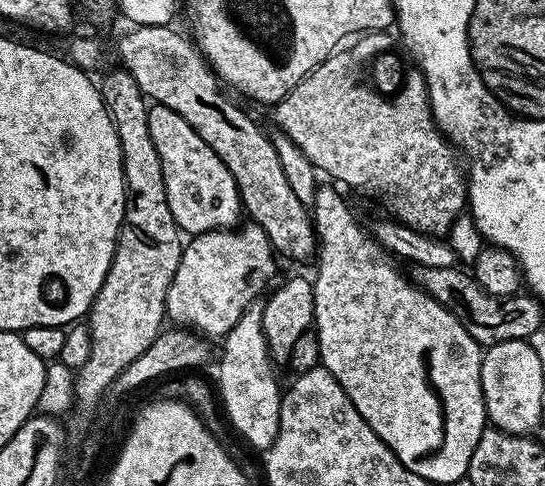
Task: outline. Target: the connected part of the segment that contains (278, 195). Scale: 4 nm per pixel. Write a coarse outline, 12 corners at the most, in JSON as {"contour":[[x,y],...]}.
{"contour":[[166,25],[132,28],[122,68],[181,115],[273,249],[298,199],[277,151]]}

